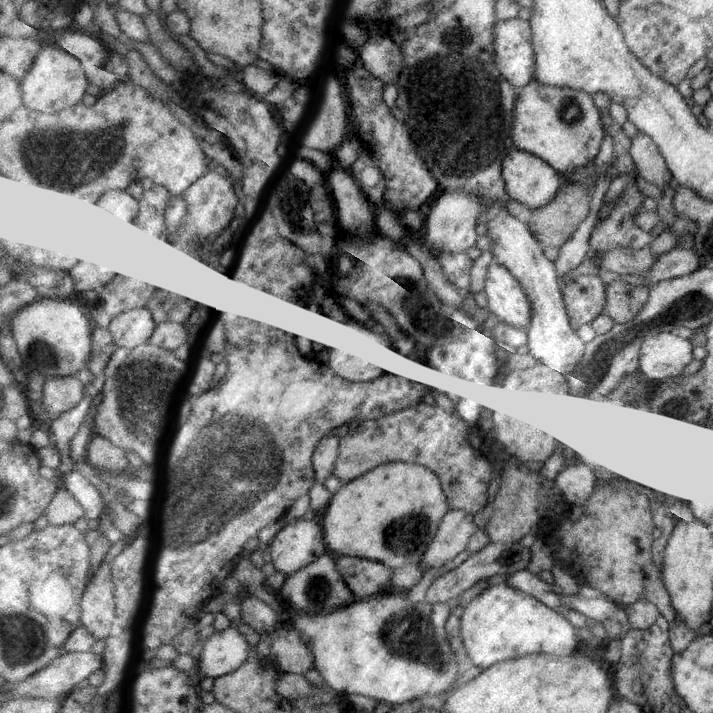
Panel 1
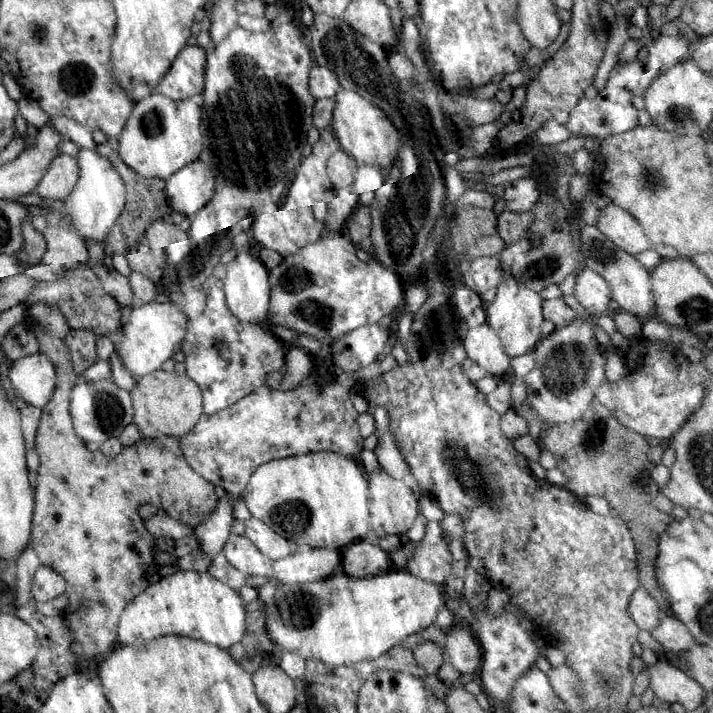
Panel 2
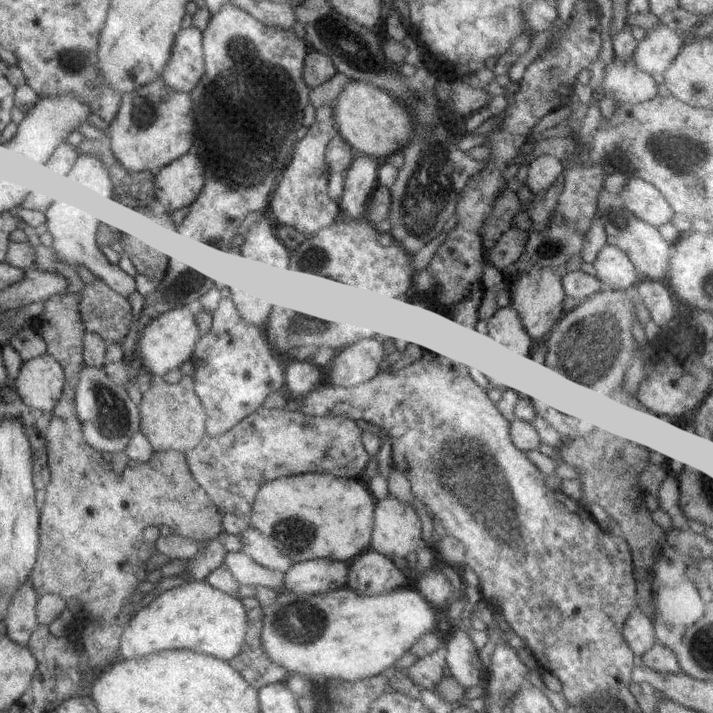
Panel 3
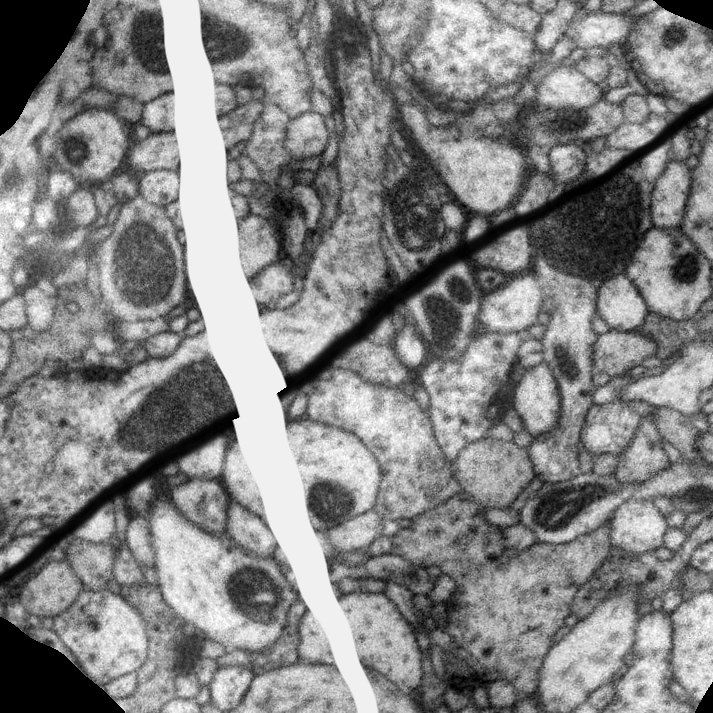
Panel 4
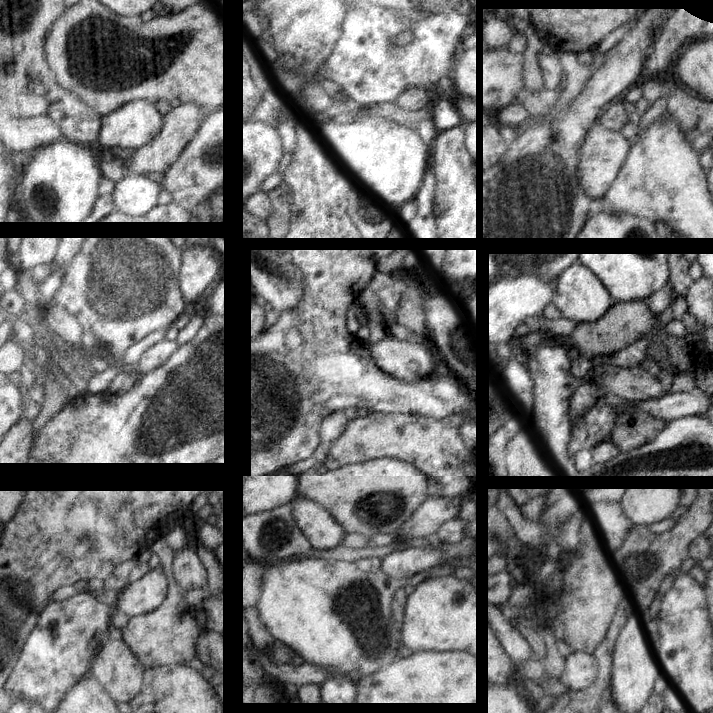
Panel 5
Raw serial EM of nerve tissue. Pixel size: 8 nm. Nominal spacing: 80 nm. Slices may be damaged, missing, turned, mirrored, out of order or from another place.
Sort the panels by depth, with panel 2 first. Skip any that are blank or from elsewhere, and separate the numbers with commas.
2, 3, 4, 1, 5

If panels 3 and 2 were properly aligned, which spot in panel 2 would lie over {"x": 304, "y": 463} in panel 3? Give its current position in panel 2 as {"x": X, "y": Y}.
{"x": 302, "y": 444}

